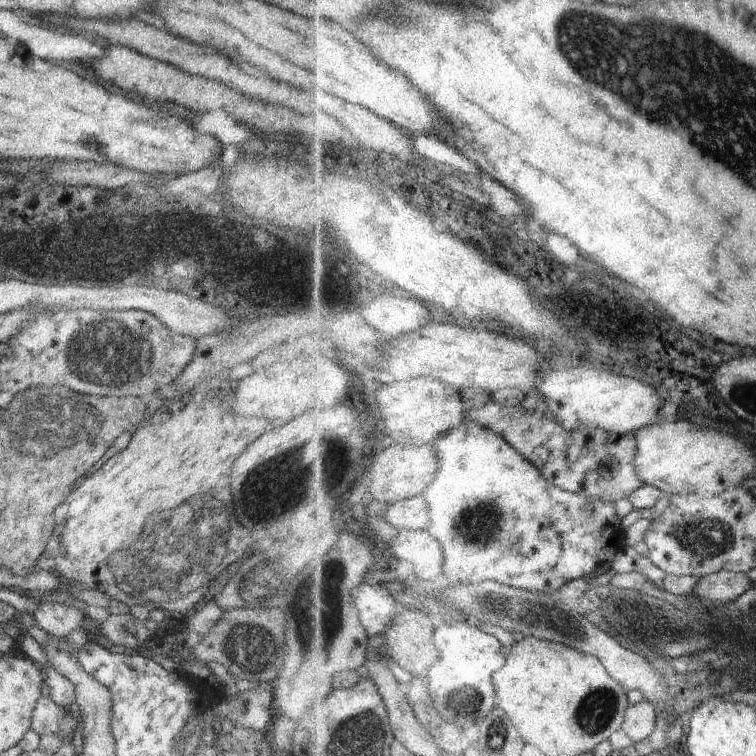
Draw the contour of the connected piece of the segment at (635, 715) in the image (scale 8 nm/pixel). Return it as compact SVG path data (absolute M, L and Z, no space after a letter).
M645 699L627 711L623 729L635 742L650 738L657 729L657 705Z

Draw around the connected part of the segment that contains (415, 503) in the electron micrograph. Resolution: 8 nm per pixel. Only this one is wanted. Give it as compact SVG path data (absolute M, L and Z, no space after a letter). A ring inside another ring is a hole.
M424 495L389 504L385 518L390 524L400 528L402 533L408 530L426 531L432 526L430 504L426 502Z

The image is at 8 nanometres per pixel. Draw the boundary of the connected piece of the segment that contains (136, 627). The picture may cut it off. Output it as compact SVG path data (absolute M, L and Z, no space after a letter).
M130 613L122 615L110 614L101 623L100 630L112 644L122 646L129 653L138 650L151 634L144 623Z

